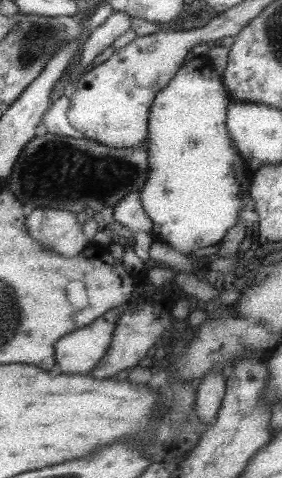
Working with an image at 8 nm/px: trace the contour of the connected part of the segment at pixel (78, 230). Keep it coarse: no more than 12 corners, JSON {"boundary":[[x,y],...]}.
{"boundary":[[34,208],[28,232],[67,257],[88,248],[86,224],[69,210]]}

